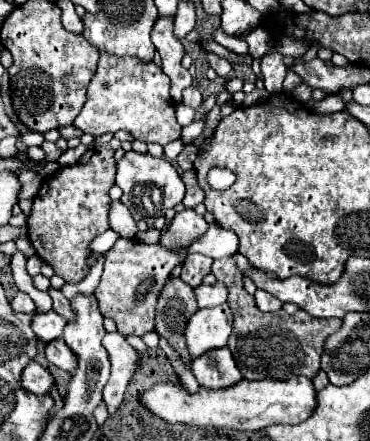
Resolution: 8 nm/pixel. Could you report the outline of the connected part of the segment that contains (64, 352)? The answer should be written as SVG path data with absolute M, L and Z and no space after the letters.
M55 339L51 343L47 343L45 347L45 355L47 359L59 367L59 369L65 369L65 371L73 371L77 367L77 357L73 355L73 351L67 347L67 343L63 339Z

